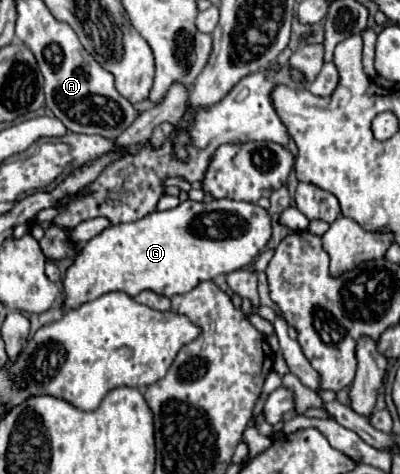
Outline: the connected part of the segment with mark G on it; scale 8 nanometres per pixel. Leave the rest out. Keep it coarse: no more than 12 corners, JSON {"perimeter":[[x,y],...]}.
{"perimeter":[[186,200],[102,230],[62,308],[186,294],[270,238],[252,202]]}

